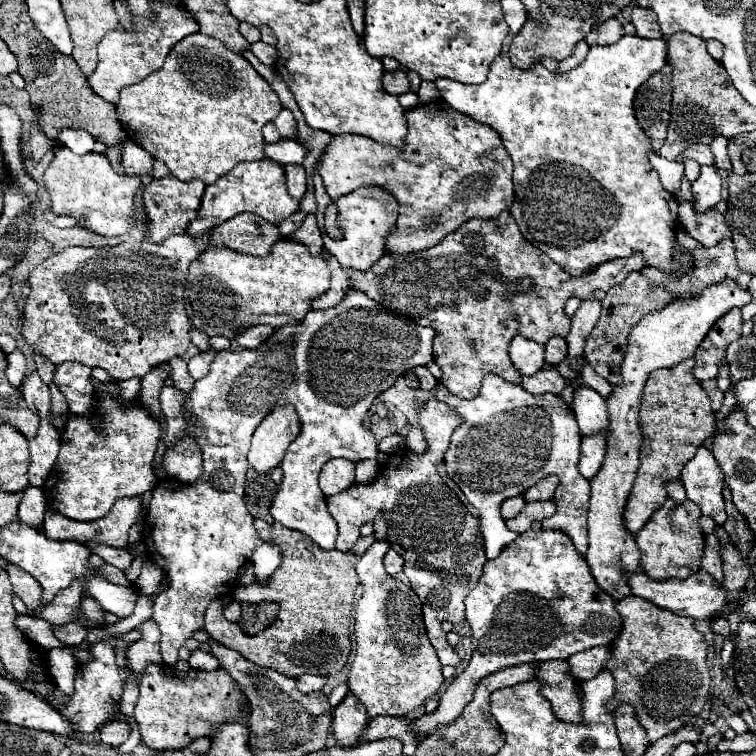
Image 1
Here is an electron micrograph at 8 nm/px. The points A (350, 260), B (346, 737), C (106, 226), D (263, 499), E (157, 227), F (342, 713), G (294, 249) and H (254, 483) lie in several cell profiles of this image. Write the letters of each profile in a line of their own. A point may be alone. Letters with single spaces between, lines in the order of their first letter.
A
B F
C
D H
E
G

